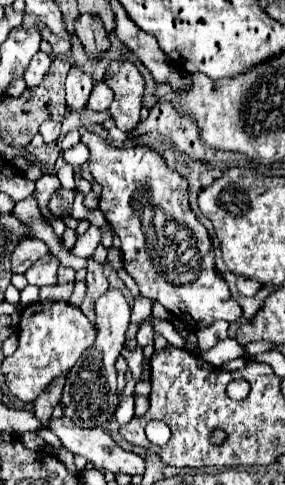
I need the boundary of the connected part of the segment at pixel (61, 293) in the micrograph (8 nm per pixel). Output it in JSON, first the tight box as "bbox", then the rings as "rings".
{"bbox":[40,284,74,302],"rings":[[[56,284],[56,286],[44,286],[40,288],[40,300],[42,302],[68,302],[72,296],[74,284]]]}

